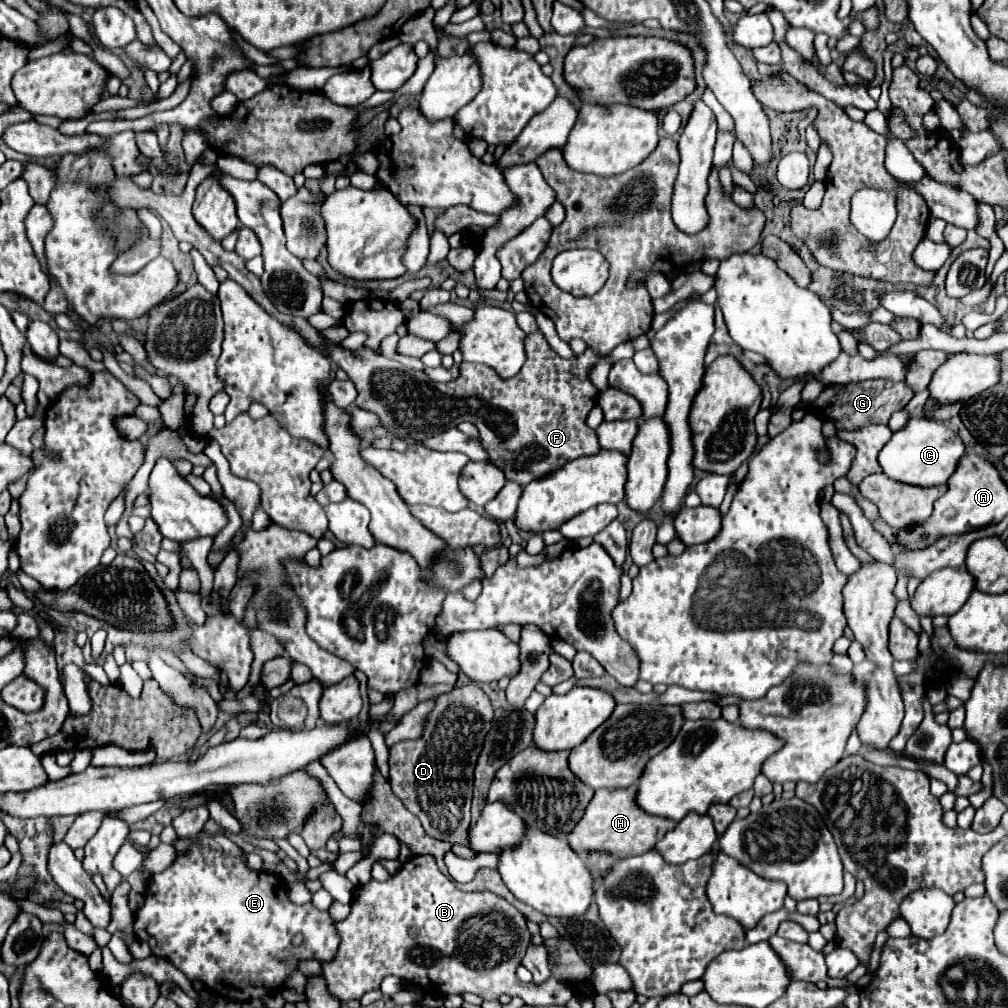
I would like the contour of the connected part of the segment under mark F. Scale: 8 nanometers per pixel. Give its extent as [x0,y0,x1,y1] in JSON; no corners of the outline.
[329,330,601,486]

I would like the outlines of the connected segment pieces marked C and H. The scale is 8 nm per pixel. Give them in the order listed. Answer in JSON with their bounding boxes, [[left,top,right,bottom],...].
[[879,418,965,486],[569,786,677,858]]

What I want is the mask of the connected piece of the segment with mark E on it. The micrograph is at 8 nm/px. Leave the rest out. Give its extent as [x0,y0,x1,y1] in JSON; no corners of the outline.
[135,830,341,1002]

